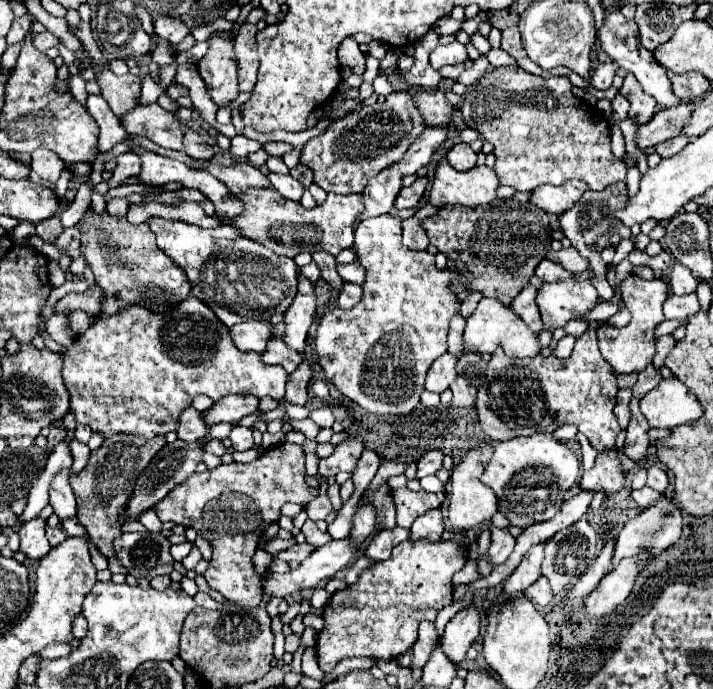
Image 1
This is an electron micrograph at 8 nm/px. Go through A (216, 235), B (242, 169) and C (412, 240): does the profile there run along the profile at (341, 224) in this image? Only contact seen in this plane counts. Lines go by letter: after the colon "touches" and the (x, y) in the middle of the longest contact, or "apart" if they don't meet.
A: touches (259, 242)
B: touches (252, 188)
C: apart

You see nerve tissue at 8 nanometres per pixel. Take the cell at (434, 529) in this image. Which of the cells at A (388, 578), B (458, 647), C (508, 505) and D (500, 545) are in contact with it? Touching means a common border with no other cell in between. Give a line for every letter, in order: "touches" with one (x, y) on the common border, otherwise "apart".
A: touches (423, 539)
B: apart
C: apart
D: apart

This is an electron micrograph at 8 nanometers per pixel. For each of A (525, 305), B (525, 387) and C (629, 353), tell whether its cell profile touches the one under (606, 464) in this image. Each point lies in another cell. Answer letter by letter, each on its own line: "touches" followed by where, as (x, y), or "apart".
A: apart
B: touches (606, 448)
C: apart

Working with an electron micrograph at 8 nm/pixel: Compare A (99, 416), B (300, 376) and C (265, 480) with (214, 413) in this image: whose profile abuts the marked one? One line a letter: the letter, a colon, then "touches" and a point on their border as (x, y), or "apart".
A: touches (238, 394)
B: apart
C: apart

